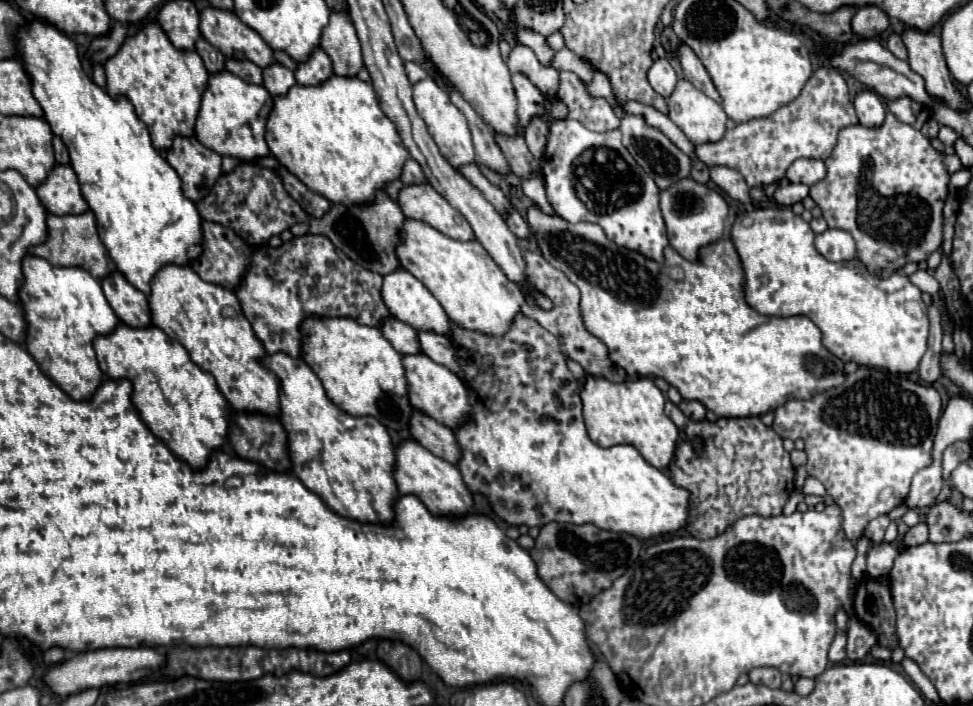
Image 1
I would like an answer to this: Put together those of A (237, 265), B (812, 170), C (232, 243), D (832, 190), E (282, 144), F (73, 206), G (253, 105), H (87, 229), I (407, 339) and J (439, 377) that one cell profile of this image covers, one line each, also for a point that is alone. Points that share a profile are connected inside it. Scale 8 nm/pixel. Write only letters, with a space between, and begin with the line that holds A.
A C
B
D
E
F
G
H
I
J

